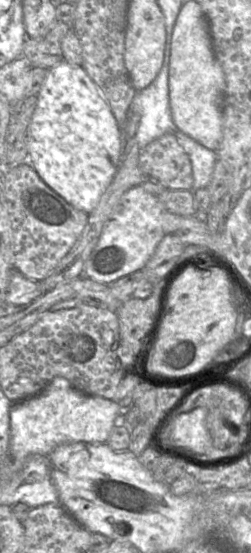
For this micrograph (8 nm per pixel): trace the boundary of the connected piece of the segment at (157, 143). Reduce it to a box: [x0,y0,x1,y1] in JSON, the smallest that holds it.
[139,134,192,189]

